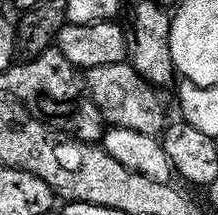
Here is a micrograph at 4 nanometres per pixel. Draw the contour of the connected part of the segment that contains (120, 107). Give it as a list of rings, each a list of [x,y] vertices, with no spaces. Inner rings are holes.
[[[129,61],[108,63],[85,69],[85,87],[90,88],[89,99],[96,102],[105,115],[107,123],[113,127],[140,130],[149,136],[161,135],[168,122],[164,108],[155,92],[147,81],[143,81]]]

